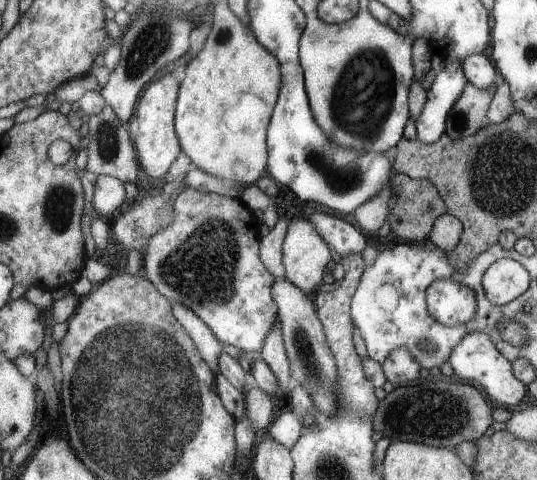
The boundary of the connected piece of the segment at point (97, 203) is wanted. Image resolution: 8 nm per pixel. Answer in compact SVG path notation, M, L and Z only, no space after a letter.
M99 175L92 201L98 216L110 219L119 215L126 206L124 182L110 175Z

